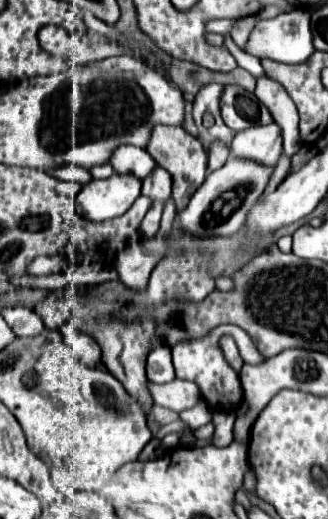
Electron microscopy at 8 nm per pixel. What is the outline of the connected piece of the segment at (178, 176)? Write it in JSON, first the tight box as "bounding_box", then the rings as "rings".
{"bounding_box":[146,127,208,209],"rings":[[[154,127],[148,149],[146,149],[154,161],[164,167],[170,175],[172,175],[172,197],[176,201],[176,209],[184,209],[190,201],[190,197],[194,195],[194,191],[204,183],[206,179],[206,171],[208,171],[208,153],[204,149],[204,145],[192,137],[190,133],[186,133],[182,127]]]}

